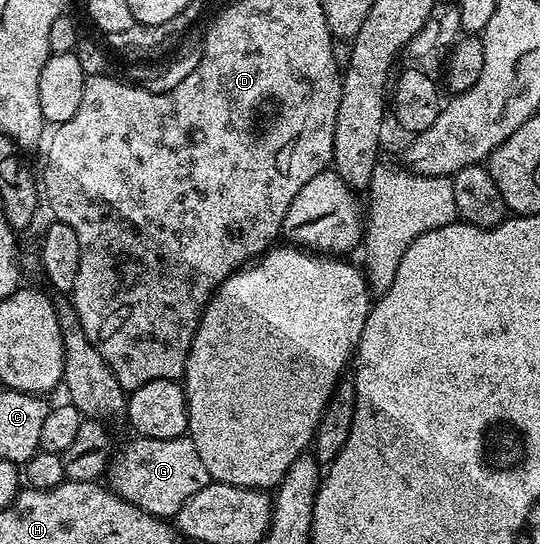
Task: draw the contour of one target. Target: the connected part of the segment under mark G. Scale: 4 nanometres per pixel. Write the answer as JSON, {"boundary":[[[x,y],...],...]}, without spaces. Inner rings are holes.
{"boundary":[[[188,435],[176,439],[152,439],[135,436],[122,450],[110,459],[108,470],[109,488],[137,509],[143,509],[153,517],[173,518],[196,491],[211,482],[208,467],[200,460],[200,451]]]}

